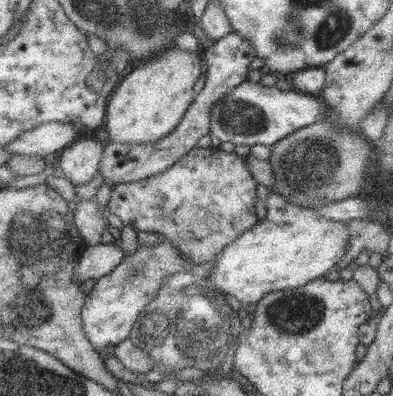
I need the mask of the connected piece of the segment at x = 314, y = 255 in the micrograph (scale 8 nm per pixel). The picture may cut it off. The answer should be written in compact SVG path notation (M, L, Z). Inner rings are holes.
M269 189L265 220L240 235L214 262L211 281L236 297L242 305L255 305L271 291L295 289L323 278L348 251L350 229L346 222L327 219L315 210L299 207Z

